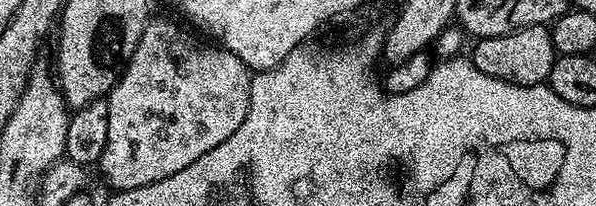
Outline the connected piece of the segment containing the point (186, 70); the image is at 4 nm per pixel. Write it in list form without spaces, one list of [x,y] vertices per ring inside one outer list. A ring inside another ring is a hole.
[[[153,16],[149,20],[148,26],[142,31],[142,39],[138,39],[138,47],[134,47],[134,55],[128,60],[124,73],[107,95],[110,131],[106,135],[106,151],[102,151],[98,170],[100,169],[101,175],[113,185],[111,187],[113,190],[146,187],[150,183],[158,183],[170,175],[178,175],[178,171],[182,171],[186,167],[190,167],[190,163],[202,159],[202,155],[206,155],[206,151],[214,151],[214,147],[218,147],[218,143],[226,143],[230,139],[230,135],[234,135],[234,131],[238,131],[238,127],[242,127],[242,123],[246,121],[246,111],[252,108],[250,87],[253,74],[248,65],[242,63],[242,59],[238,59],[238,55],[234,55],[219,43],[209,43],[207,40],[199,41],[195,37],[197,34],[191,28],[188,29],[183,29],[178,22],[171,21],[168,17]]]

